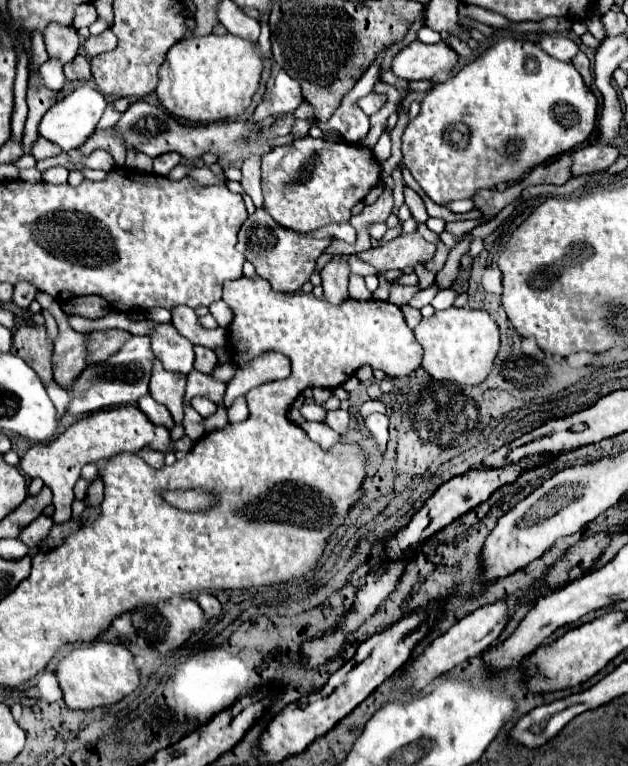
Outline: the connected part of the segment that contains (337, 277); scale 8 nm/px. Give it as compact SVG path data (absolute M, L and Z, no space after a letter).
M333 260L321 270L323 278L323 292L325 298L333 304L339 304L341 300L349 298L347 294L347 278L349 278L349 268L345 260Z

